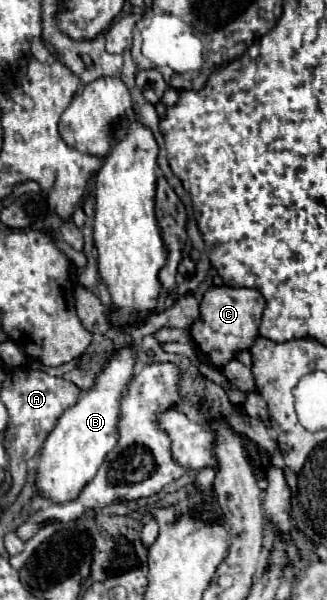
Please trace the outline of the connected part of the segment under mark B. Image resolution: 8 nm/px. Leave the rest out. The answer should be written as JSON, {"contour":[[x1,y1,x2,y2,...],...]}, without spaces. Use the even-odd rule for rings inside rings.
{"contour":[[123,346,109,358,95,384,83,394,75,406,67,408,59,418,53,432,47,436,41,462,37,466,37,488,43,496,53,498,57,504,75,500,83,486,95,476,105,456,119,442,119,420,121,420,121,398,135,378,135,352,131,346]]}

